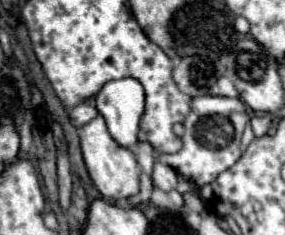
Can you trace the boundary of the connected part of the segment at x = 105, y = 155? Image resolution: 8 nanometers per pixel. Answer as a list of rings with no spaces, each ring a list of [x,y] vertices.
[[[98,114],[94,120],[90,120],[88,124],[84,124],[80,130],[78,130],[78,136],[80,136],[80,146],[82,146],[82,156],[84,156],[84,164],[88,168],[88,174],[94,182],[94,186],[98,188],[98,192],[106,198],[106,202],[128,202],[128,198],[136,196],[140,192],[140,182],[142,182],[142,174],[145,174],[142,170],[142,166],[136,162],[136,158],[128,148],[122,148],[118,146],[112,136],[108,134],[108,128],[106,128],[106,122],[104,118]]]

